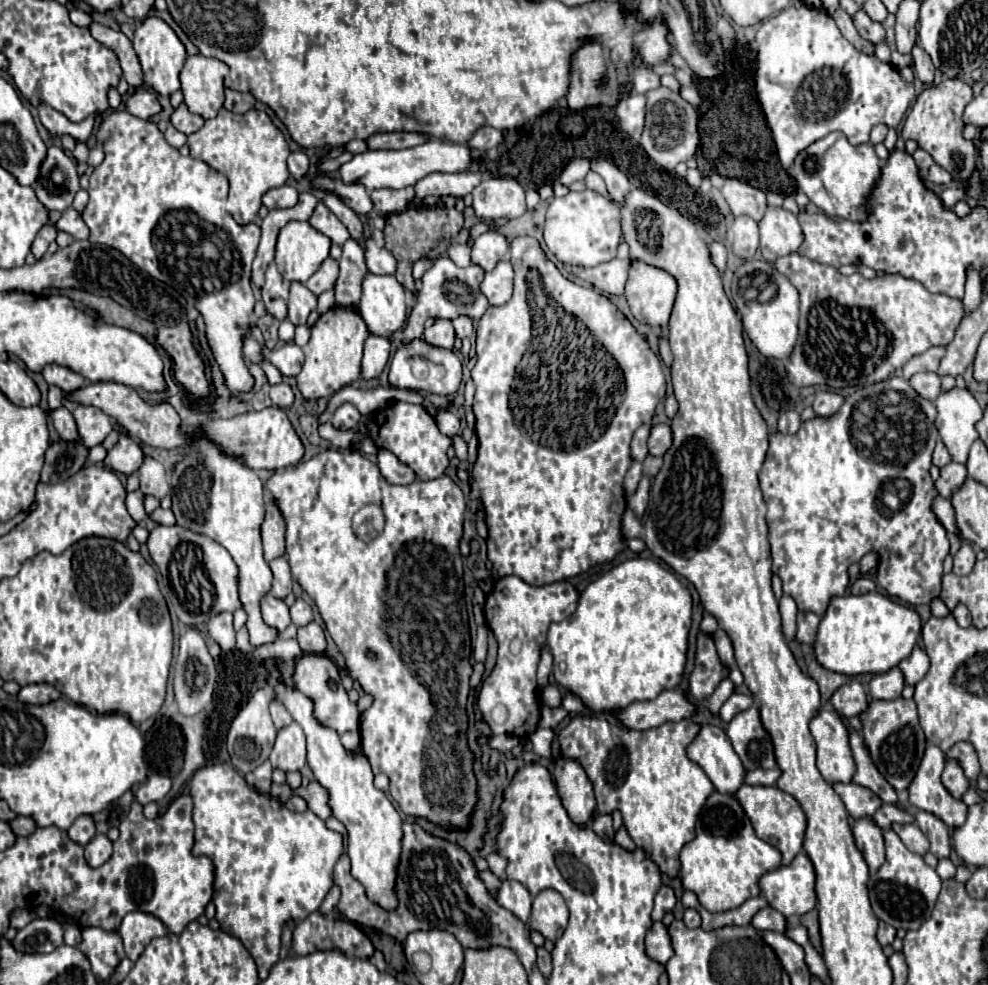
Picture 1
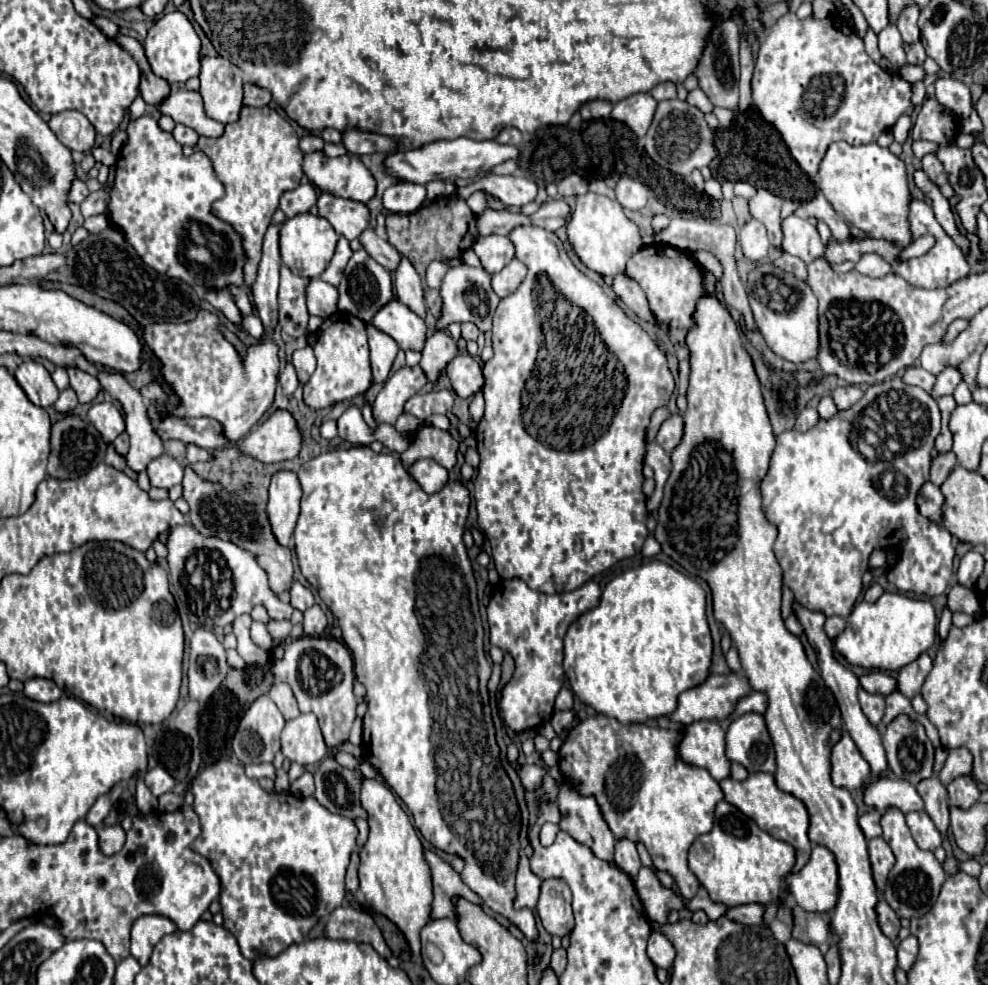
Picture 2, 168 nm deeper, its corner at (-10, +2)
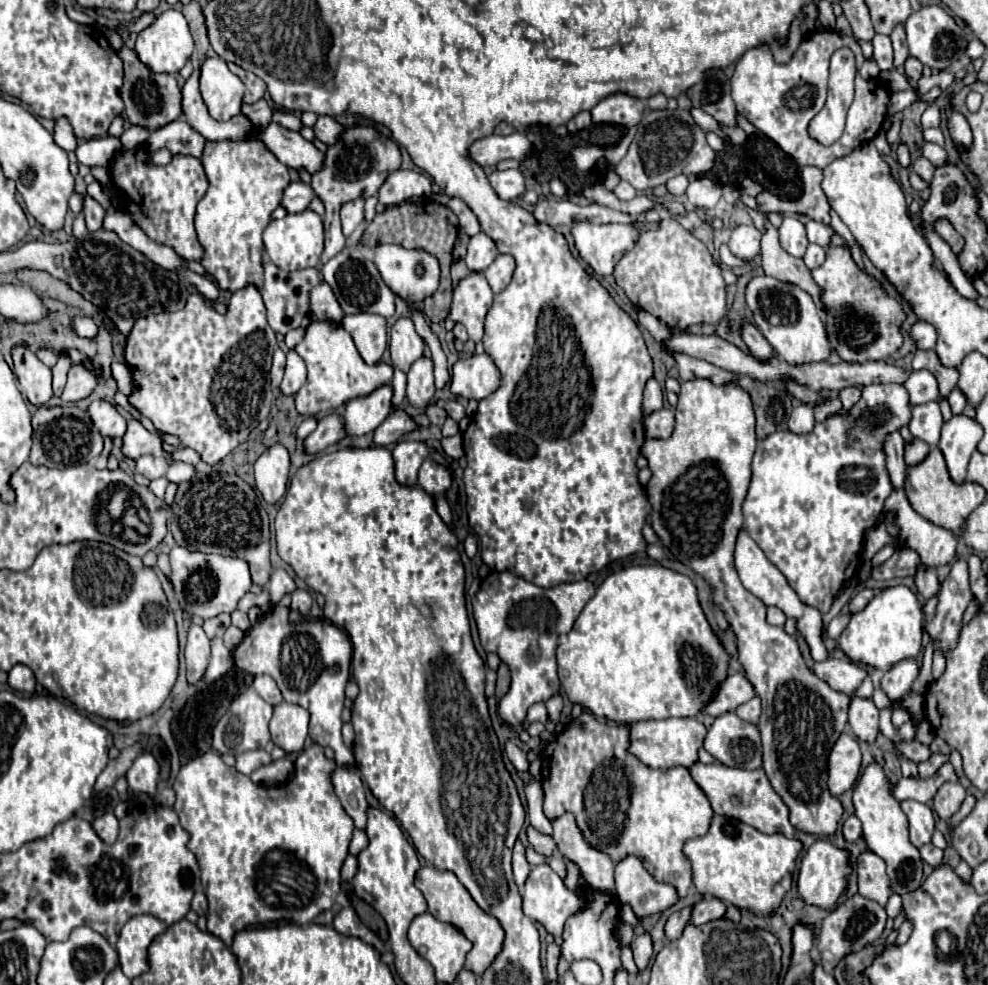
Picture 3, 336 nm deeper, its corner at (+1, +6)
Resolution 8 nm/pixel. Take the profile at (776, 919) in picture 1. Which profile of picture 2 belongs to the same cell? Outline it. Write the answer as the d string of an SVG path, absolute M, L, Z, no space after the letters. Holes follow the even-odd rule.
M750 903L750 905L732 907L732 909L728 909L726 915L728 915L732 921L738 921L738 923L742 923L742 925L766 927L766 923L764 923L764 913L766 913L766 905Z

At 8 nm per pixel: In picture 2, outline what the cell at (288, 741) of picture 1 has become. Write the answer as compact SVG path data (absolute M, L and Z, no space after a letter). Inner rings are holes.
M312 713L286 721L286 727L282 731L282 753L286 759L300 765L314 765L330 757L330 753L336 755L339 752L347 752L356 758L362 756L361 747L354 746L349 741L328 748L318 721L316 717L312 717Z

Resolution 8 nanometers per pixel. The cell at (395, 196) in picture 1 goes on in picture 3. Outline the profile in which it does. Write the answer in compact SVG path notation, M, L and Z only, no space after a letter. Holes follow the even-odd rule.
M399 169L387 177L377 197L379 203L391 207L391 205L401 205L411 197L429 195L429 193L431 193L431 181L427 175L409 169Z

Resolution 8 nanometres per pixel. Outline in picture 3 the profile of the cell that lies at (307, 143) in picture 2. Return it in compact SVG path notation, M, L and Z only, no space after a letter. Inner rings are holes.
M273 109L273 121L279 123L279 125L283 125L283 127L287 127L287 129L293 129L293 131L299 131L301 129L301 119L295 113Z

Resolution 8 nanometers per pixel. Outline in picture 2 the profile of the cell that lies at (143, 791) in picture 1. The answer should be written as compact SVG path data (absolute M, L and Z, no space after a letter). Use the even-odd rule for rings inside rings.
M162 767L150 769L150 771L146 773L146 777L144 777L144 783L146 783L148 789L152 791L152 795L156 795L156 797L172 791L174 785L176 785L174 777L172 777L168 771L164 771Z

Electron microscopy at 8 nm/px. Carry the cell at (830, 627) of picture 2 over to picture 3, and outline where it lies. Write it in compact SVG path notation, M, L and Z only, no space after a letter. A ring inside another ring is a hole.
M843 613L843 615L837 615L835 619L831 619L831 623L829 623L829 627L827 627L827 635L829 635L829 639L839 639L839 635L843 633L843 629L847 627L847 623L849 623L849 613Z

